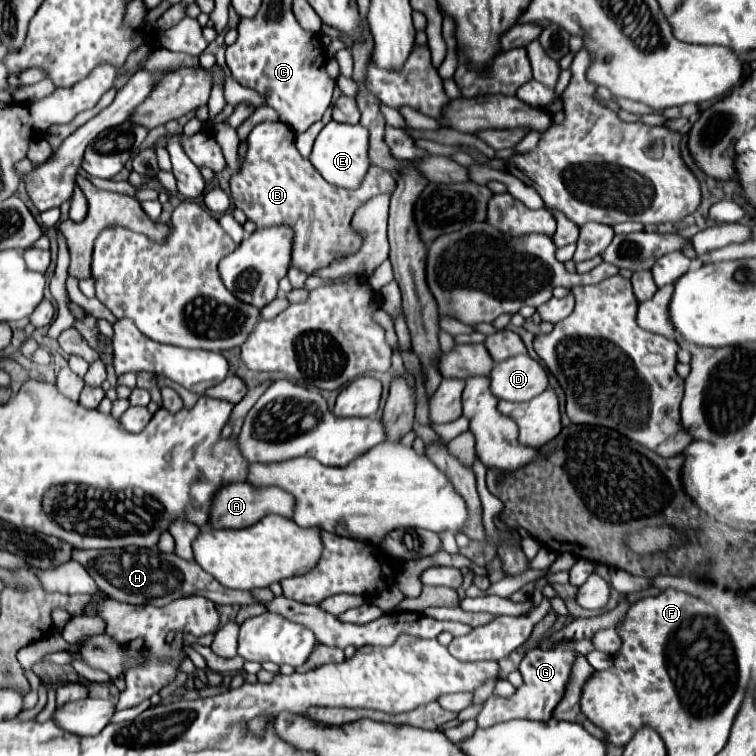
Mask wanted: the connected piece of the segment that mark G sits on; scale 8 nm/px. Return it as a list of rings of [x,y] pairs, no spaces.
[[[582,639],[582,641],[568,641],[568,643],[562,643],[558,645],[556,649],[552,651],[542,651],[542,649],[530,649],[522,663],[520,663],[520,673],[524,677],[524,685],[518,687],[518,691],[508,697],[508,699],[502,699],[502,697],[496,697],[492,695],[486,703],[484,703],[484,709],[482,713],[476,717],[478,721],[478,727],[492,727],[496,723],[502,723],[502,721],[512,721],[512,719],[534,719],[534,721],[548,721],[552,717],[552,711],[554,707],[560,703],[562,695],[564,695],[564,685],[568,681],[568,675],[570,675],[570,669],[572,669],[572,663],[574,663],[574,657],[576,653],[582,653],[582,655],[588,655],[592,651],[592,641],[590,639]]]

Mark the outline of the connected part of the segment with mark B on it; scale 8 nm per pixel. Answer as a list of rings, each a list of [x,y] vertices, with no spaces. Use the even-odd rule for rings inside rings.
[[[266,121],[252,129],[248,135],[248,151],[244,155],[242,171],[232,177],[232,201],[246,213],[256,227],[272,227],[288,223],[294,229],[292,265],[314,275],[318,269],[328,267],[342,255],[352,255],[362,245],[362,237],[352,229],[350,219],[354,211],[368,199],[394,191],[394,177],[380,167],[370,167],[364,183],[358,189],[340,189],[320,177],[320,173],[306,161],[294,143],[296,135],[282,121]]]

